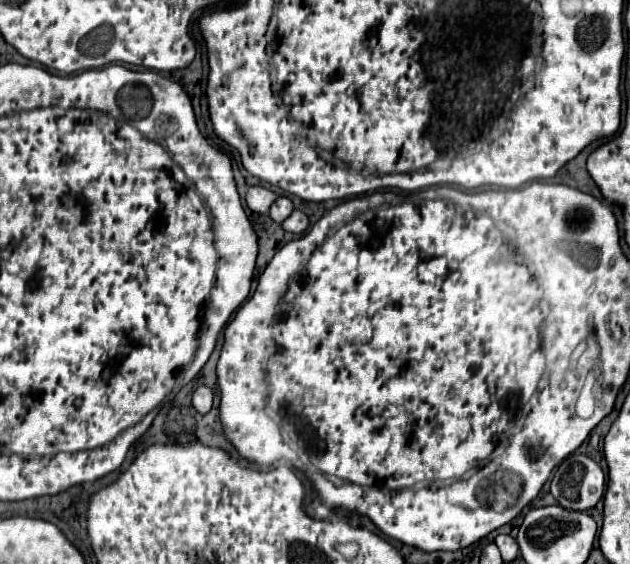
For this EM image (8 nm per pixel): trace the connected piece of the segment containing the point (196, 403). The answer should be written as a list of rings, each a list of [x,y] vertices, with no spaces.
[[[198,386],[198,390],[192,394],[192,406],[196,408],[196,412],[200,414],[208,414],[212,408],[212,390],[208,386]]]

